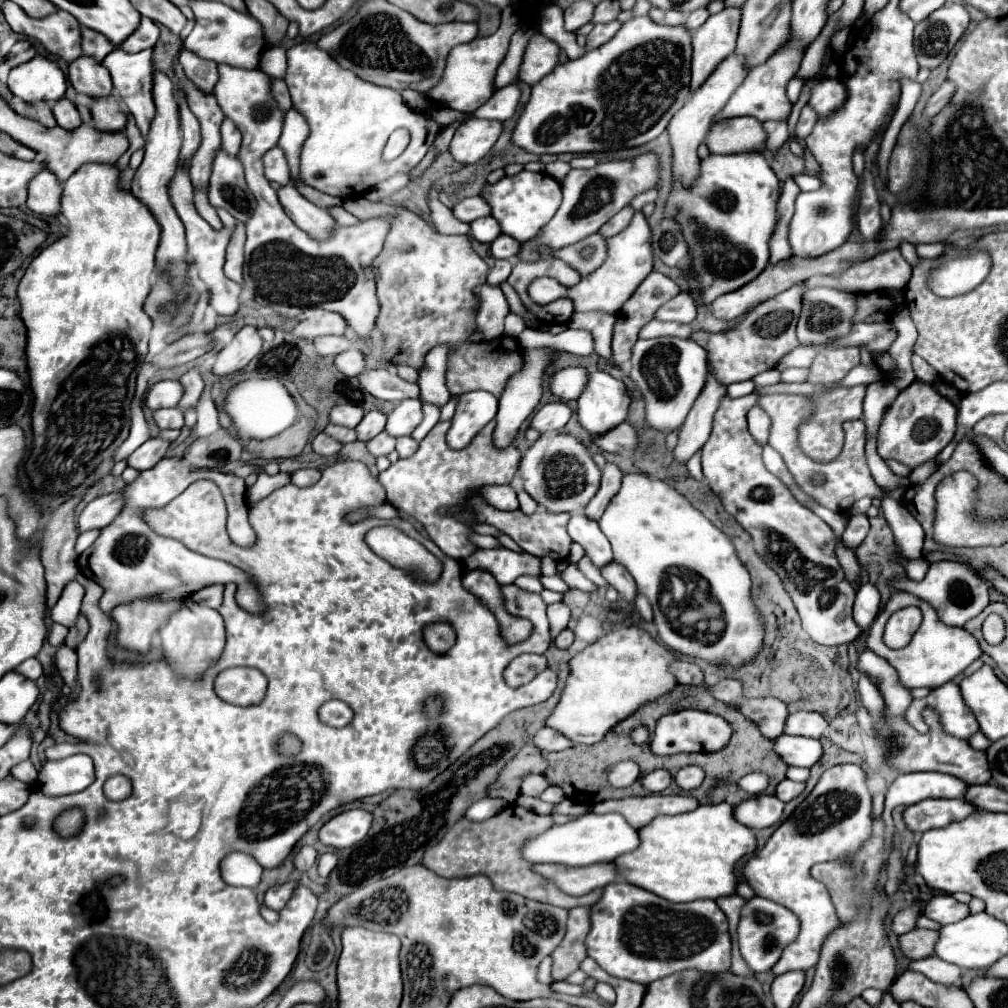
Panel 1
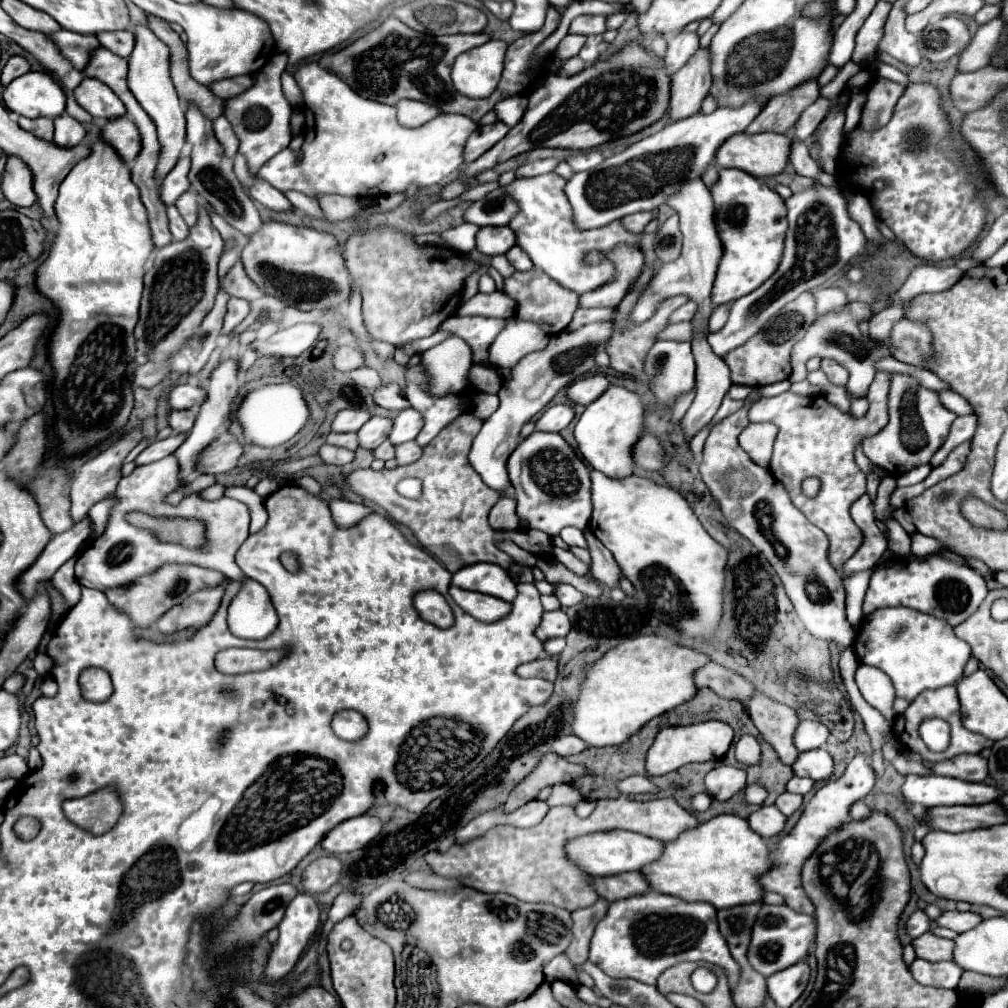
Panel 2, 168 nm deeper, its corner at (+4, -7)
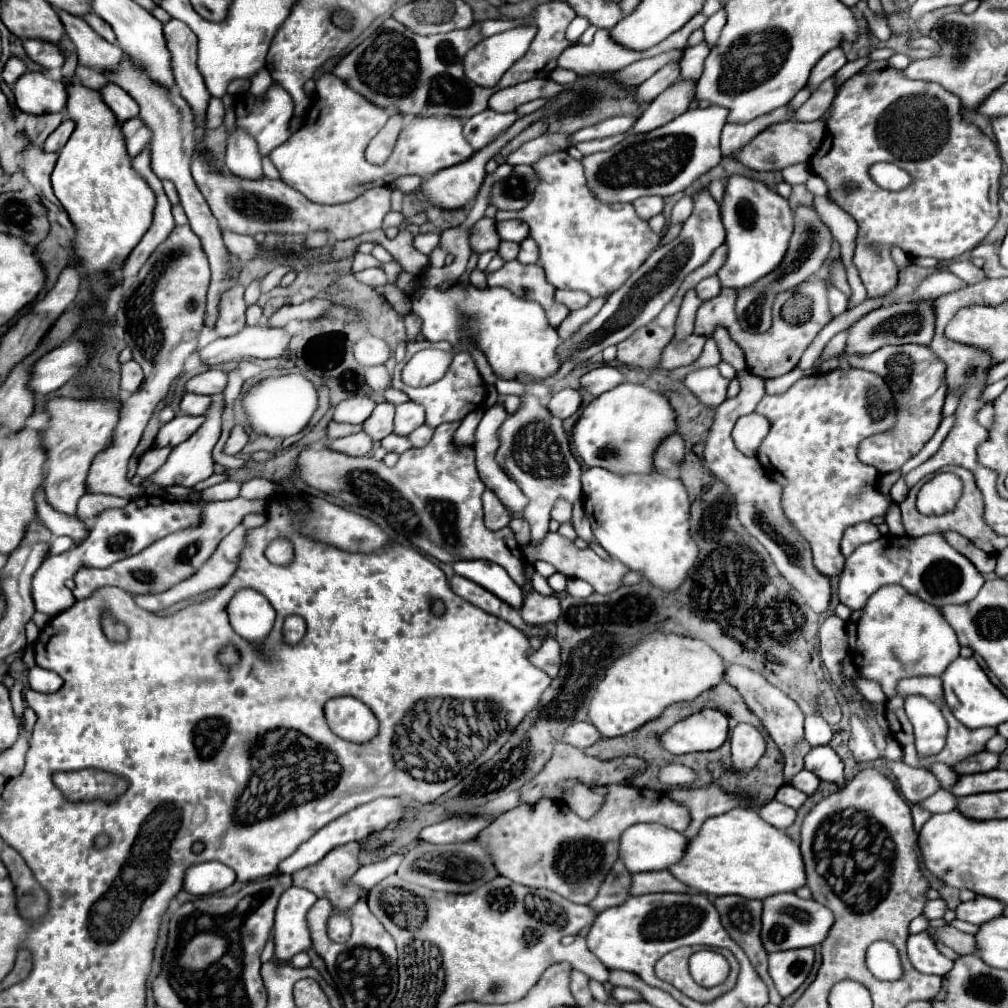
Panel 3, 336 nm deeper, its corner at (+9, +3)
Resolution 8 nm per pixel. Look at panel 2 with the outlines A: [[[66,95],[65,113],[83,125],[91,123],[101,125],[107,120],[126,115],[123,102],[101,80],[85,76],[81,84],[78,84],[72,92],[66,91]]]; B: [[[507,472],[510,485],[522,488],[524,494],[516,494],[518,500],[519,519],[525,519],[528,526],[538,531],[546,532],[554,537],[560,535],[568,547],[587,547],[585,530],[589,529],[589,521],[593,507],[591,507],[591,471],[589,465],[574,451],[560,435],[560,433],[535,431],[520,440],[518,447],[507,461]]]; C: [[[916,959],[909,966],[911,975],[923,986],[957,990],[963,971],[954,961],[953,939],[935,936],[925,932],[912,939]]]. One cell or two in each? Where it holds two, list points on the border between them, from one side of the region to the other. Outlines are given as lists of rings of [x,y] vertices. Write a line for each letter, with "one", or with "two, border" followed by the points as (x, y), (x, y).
A: two, border (72, 92), (75, 101), (90, 114), (94, 122)
B: two, border (584, 531), (574, 526), (566, 526), (559, 534)
C: two, border (916, 957), (930, 961), (951, 961)

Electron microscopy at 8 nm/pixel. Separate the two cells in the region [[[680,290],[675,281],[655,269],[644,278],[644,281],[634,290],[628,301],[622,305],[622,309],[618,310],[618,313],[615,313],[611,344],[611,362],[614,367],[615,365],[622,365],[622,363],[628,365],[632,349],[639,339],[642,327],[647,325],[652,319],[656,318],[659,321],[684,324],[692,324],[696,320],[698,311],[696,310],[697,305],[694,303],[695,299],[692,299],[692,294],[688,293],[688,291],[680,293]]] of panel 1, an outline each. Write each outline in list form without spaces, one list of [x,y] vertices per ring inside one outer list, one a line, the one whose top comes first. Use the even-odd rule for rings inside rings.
[[[655,269],[644,278],[644,281],[634,290],[634,293],[628,298],[628,301],[622,305],[622,309],[618,310],[618,313],[615,313],[611,344],[611,362],[614,367],[615,365],[622,365],[622,363],[628,365],[629,359],[631,359],[632,349],[639,339],[642,327],[647,325],[652,319],[655,319],[658,309],[661,309],[662,305],[665,305],[673,297],[676,297],[680,293],[680,290],[680,287],[678,287],[675,281]]]
[[[682,291],[682,293],[673,297],[671,301],[662,305],[662,308],[658,309],[655,318],[659,321],[692,324],[698,313],[694,300],[691,293]]]

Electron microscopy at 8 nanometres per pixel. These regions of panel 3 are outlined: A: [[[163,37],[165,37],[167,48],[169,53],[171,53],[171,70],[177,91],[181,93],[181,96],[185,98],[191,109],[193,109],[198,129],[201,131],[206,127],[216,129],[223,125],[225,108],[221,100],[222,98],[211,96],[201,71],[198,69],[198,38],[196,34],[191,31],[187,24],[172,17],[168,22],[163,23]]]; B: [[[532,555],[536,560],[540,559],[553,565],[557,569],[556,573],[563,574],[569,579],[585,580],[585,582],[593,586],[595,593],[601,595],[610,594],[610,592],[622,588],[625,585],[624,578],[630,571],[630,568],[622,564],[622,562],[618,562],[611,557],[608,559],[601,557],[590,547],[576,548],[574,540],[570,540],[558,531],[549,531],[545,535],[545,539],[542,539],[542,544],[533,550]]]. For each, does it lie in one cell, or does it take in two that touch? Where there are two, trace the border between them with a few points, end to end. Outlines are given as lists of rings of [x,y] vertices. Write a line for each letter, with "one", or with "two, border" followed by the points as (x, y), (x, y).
A: two, border (212, 97), (208, 101), (204, 112), (203, 119), (206, 126)
B: one

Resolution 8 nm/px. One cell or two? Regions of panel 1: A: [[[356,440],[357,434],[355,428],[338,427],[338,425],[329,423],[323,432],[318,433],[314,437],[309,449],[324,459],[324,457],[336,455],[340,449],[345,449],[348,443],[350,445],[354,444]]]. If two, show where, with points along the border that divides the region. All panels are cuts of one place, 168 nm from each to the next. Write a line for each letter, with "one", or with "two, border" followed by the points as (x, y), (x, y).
A: two, border (322, 432), (334, 438), (345, 445)

